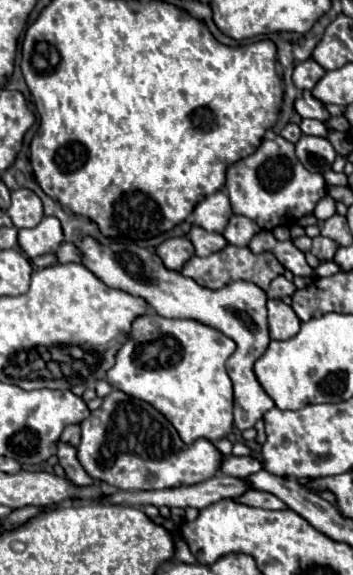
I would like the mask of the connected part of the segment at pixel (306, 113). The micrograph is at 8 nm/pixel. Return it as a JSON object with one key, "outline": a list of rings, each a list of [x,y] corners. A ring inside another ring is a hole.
{"outline":[[[304,91],[301,99],[295,101],[295,109],[301,117],[311,117],[311,119],[319,119],[319,121],[327,121],[331,115],[327,113],[325,105],[315,99],[310,91]]]}

